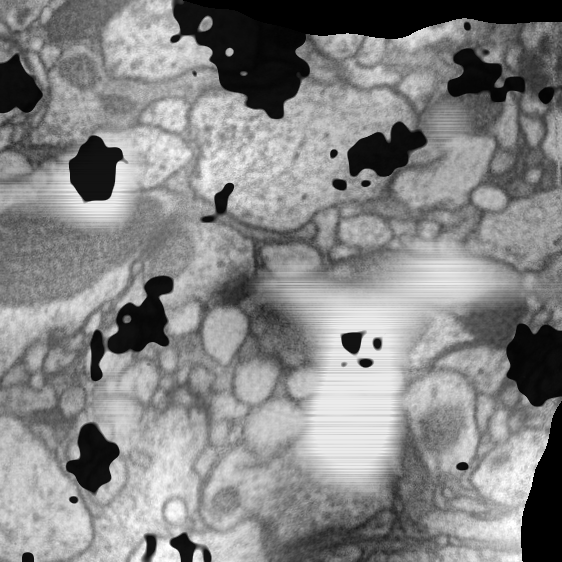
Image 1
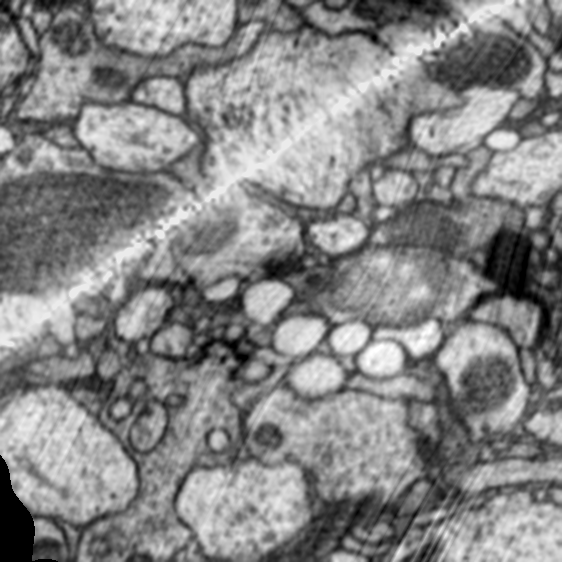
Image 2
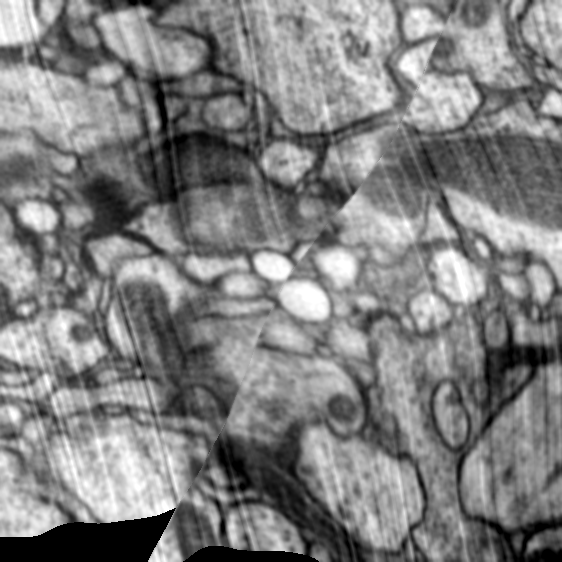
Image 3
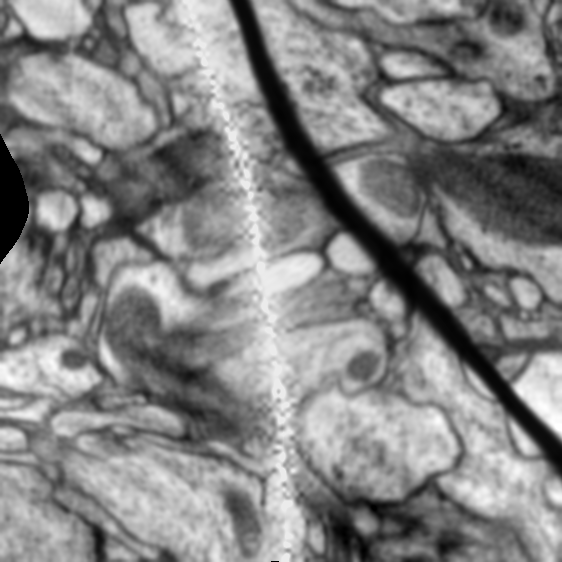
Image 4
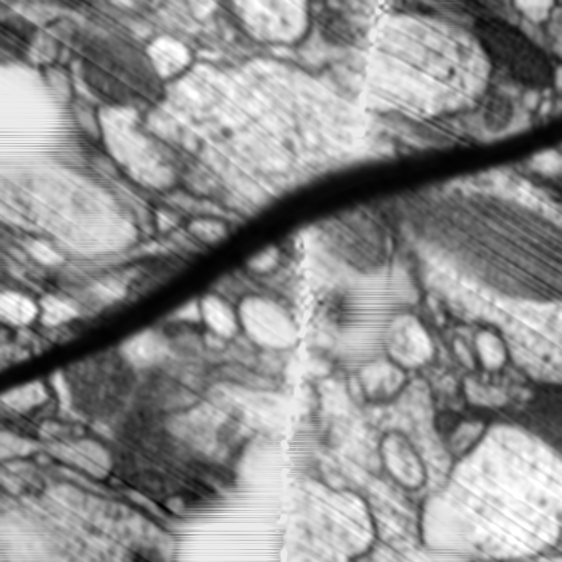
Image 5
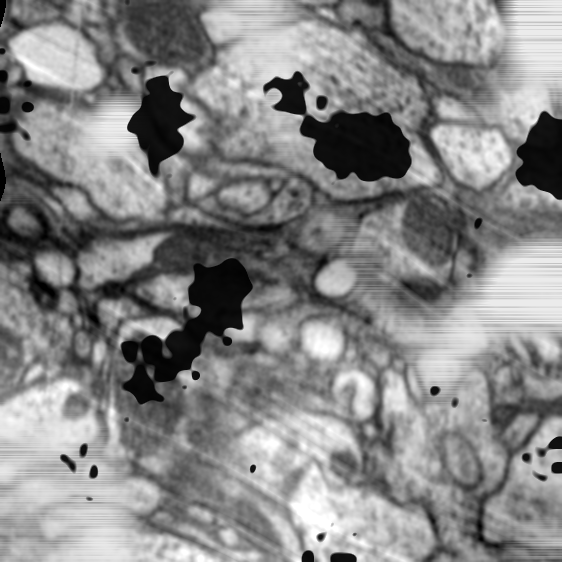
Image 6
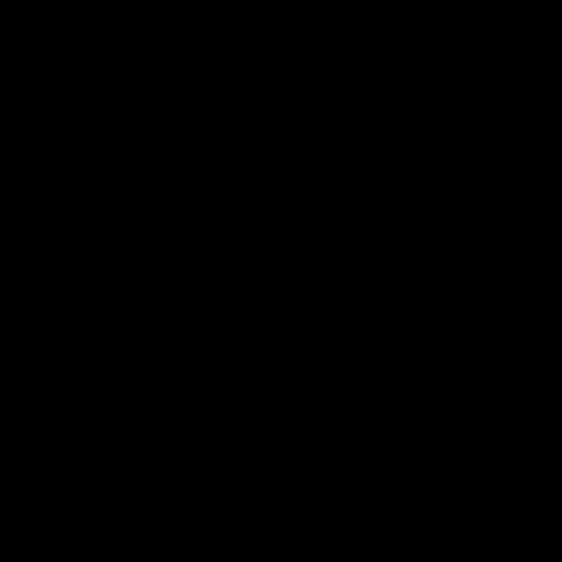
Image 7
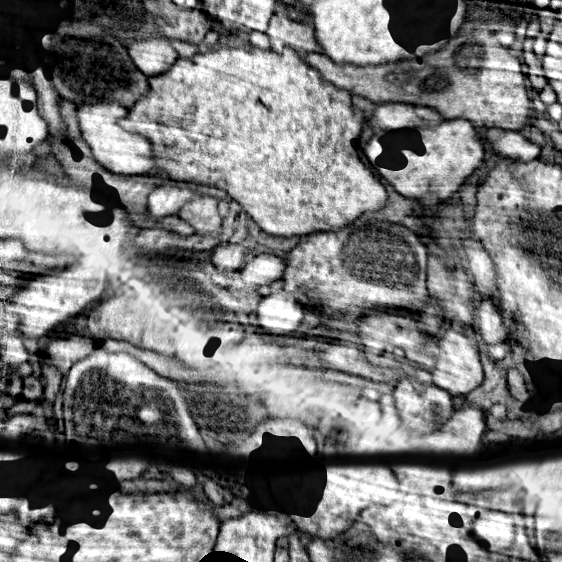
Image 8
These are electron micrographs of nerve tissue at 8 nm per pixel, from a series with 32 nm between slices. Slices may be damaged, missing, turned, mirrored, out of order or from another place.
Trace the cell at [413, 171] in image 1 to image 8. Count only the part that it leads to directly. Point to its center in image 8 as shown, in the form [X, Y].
[126, 153]

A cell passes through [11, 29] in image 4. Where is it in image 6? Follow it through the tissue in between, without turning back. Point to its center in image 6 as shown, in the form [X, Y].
[12, 76]

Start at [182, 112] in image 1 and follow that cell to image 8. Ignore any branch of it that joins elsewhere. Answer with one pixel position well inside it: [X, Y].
[398, 117]

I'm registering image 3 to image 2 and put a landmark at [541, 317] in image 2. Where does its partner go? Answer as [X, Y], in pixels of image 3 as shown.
[89, 252]

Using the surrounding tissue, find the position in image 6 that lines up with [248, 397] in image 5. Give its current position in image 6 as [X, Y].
[301, 421]

